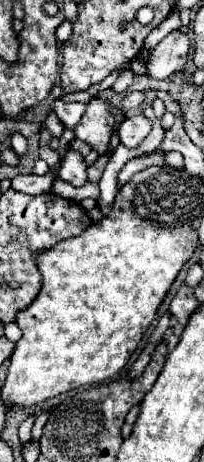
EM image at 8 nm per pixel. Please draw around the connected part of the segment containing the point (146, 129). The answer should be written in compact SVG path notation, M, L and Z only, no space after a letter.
M143 114L129 116L121 122L117 134L127 148L135 148L151 132L151 122Z

